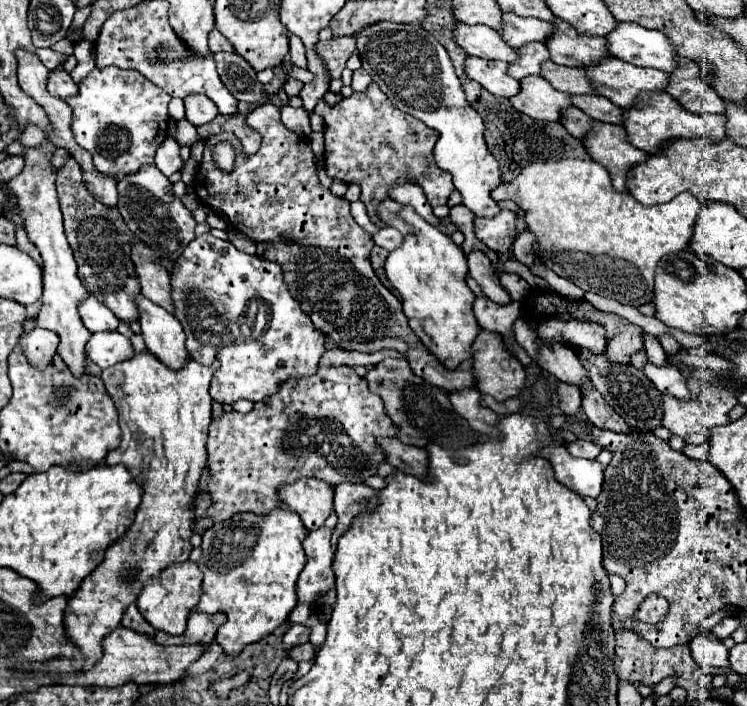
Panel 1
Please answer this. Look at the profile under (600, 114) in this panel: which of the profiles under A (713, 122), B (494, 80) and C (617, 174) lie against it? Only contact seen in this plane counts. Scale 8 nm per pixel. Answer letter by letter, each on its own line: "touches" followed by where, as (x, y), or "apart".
A: touches (623, 117)
B: apart
C: touches (608, 124)

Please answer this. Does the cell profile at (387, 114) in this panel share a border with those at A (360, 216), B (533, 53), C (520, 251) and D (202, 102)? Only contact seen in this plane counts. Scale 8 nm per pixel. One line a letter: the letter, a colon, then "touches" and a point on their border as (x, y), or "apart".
A: touches (367, 213)
B: apart
C: apart
D: apart

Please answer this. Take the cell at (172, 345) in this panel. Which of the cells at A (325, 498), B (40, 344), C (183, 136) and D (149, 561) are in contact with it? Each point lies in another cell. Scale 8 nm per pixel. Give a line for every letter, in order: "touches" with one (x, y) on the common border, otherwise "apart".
A: apart
B: apart
C: apart
D: touches (166, 363)

